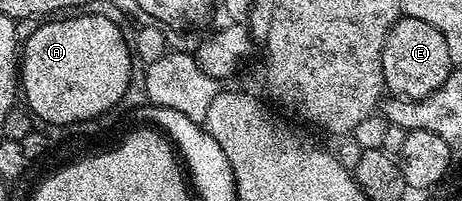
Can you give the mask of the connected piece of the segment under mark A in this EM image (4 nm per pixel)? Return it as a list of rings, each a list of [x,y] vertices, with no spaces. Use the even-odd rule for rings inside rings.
[[[61,16],[56,20],[42,21],[41,24],[23,42],[23,57],[19,62],[19,86],[23,91],[24,105],[42,123],[59,126],[92,120],[112,109],[127,92],[132,62],[135,59],[130,43],[125,43],[125,34],[120,30],[122,27],[103,16]]]

